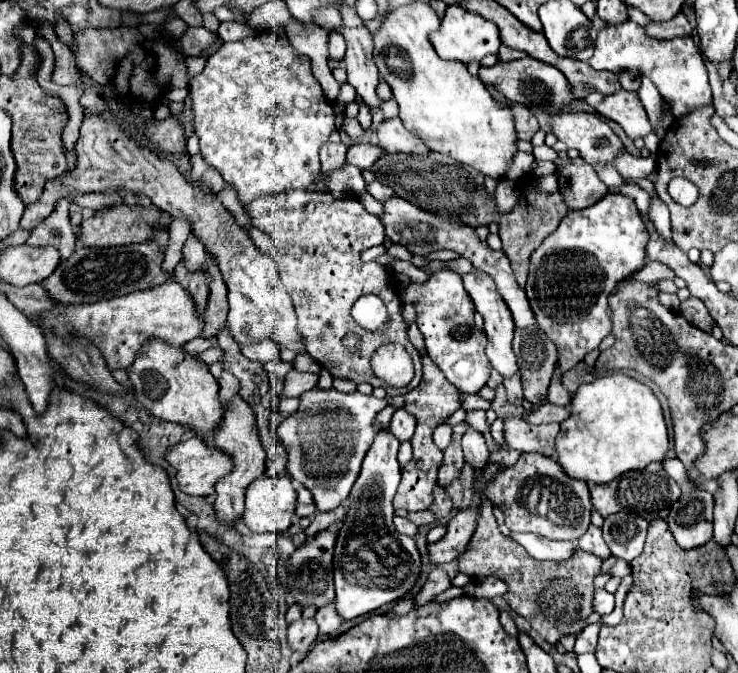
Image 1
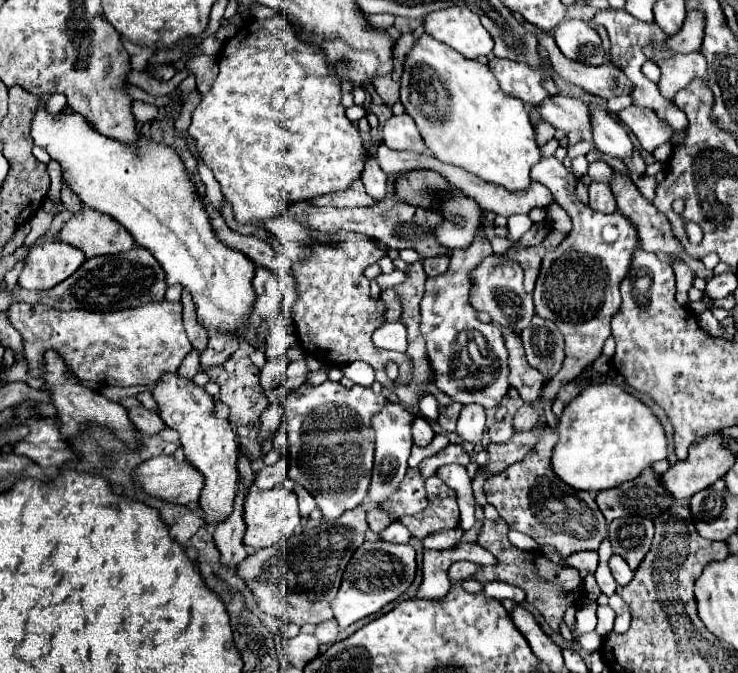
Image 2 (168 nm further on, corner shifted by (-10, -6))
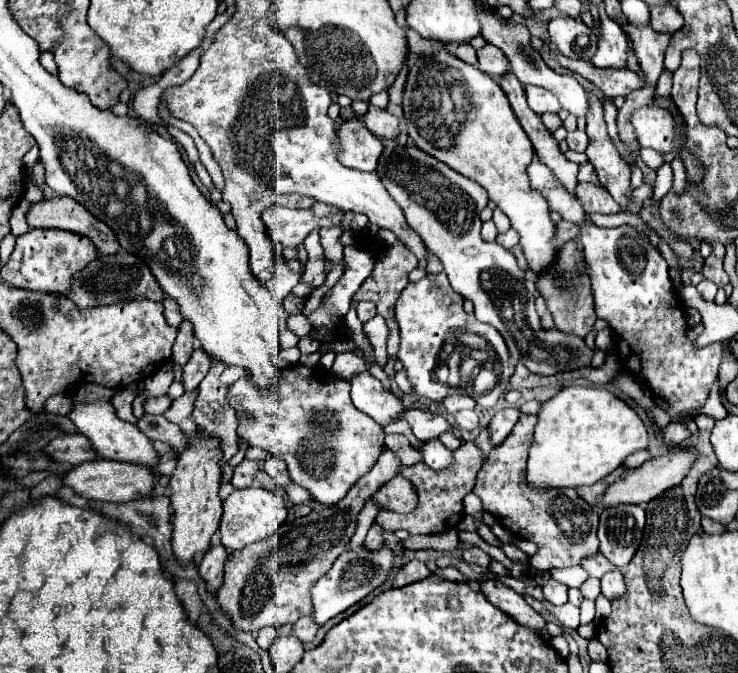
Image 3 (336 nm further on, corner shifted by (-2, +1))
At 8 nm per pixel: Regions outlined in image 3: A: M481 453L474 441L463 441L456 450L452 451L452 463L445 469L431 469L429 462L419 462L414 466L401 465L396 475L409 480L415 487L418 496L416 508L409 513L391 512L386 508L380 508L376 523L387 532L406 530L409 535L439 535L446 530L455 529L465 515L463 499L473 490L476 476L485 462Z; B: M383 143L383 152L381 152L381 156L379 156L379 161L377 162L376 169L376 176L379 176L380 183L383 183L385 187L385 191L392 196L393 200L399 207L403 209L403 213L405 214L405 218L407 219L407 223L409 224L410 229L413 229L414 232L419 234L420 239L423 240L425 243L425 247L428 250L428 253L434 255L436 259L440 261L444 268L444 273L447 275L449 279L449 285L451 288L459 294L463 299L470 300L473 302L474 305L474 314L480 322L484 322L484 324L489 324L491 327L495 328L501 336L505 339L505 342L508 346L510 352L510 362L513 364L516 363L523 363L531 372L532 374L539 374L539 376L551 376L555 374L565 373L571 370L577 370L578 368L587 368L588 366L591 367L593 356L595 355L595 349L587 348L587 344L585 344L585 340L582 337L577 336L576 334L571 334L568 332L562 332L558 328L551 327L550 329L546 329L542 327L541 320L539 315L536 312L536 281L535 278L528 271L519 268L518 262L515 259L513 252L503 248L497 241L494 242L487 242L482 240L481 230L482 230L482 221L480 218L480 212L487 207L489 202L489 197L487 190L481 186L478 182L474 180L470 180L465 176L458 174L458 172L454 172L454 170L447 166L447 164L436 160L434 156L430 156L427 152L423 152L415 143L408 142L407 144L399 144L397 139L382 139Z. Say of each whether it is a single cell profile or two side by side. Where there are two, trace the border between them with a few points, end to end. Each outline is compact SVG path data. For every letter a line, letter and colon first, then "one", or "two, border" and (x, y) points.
A: one
B: one

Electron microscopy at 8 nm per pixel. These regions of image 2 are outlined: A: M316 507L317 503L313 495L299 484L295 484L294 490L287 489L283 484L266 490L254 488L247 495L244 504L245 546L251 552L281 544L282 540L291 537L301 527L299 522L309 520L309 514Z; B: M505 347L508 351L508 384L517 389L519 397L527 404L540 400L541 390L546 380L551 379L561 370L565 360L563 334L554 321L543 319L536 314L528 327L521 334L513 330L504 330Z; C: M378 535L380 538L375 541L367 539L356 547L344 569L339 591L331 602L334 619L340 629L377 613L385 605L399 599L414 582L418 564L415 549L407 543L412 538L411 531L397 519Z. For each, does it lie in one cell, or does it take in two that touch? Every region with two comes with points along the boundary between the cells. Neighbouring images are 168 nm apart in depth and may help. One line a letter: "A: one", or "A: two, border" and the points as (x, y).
A: two, border (294, 490), (298, 511), (304, 519)
B: two, border (520, 334), (526, 360), (546, 379)
C: two, border (380, 537), (390, 542), (406, 543)

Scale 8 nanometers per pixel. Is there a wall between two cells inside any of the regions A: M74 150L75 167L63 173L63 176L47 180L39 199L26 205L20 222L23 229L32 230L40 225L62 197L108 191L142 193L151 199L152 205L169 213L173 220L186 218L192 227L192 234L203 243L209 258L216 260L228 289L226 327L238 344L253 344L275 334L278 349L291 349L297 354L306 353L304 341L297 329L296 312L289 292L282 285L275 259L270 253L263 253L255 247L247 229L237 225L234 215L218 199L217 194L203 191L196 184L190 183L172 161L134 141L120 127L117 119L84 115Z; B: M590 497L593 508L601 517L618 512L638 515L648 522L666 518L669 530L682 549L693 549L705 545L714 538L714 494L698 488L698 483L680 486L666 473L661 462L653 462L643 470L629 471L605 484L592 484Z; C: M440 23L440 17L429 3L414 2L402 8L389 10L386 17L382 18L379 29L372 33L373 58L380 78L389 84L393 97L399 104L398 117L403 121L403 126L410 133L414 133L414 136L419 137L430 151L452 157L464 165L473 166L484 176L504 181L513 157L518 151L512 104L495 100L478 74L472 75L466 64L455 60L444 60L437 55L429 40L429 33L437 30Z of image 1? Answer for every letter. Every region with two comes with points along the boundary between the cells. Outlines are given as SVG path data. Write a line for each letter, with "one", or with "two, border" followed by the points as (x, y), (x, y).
A: one
B: two, border (681, 487), (679, 496), (672, 503), (668, 515), (665, 517)
C: one

